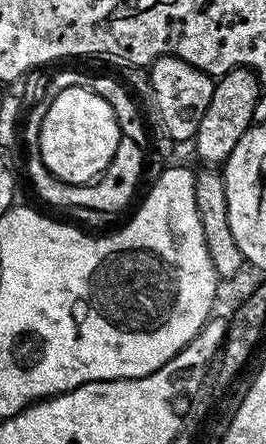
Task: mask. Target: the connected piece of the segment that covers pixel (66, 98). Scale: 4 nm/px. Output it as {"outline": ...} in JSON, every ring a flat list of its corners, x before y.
{"outline":[[85,86,66,88,50,97,39,131,39,149,45,166,59,180,89,184,106,172,121,139,121,129,109,102]]}

